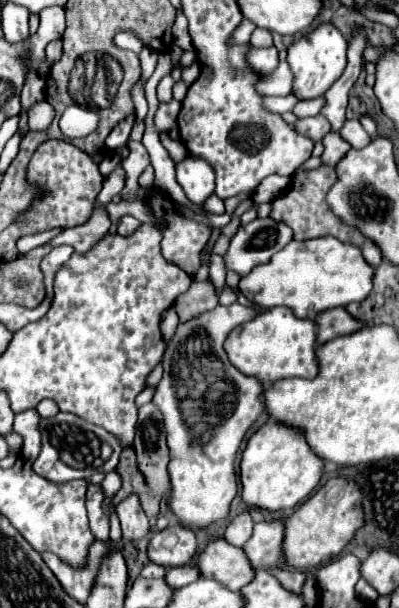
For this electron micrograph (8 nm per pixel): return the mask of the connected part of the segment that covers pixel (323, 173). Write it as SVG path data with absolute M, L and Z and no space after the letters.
M321 164L319 168L313 170L301 170L297 174L291 176L291 184L287 188L287 192L283 192L281 196L271 200L271 214L269 218L273 218L275 222L283 222L293 230L293 238L295 240L309 240L309 238L321 238L321 236L335 236L341 242L349 242L353 246L357 246L363 254L363 258L367 260L367 264L371 264L373 268L381 264L381 250L375 248L375 244L371 244L369 238L357 238L355 228L347 228L339 218L335 218L325 202L325 194L327 190L335 184L335 170L327 164Z

